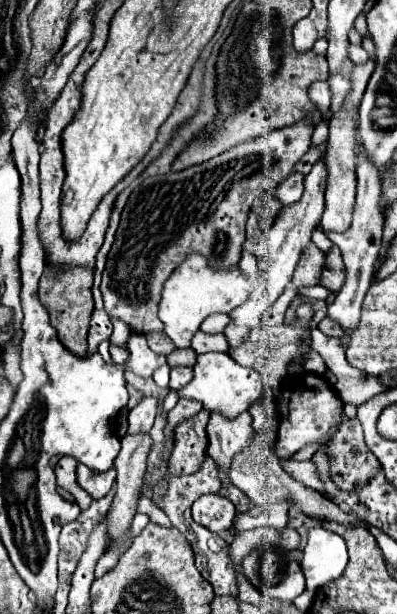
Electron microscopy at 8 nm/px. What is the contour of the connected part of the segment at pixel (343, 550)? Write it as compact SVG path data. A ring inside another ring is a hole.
M321 525L312 528L308 535L310 541L300 563L306 575L306 589L316 591L318 587L342 575L348 562L348 552L344 539Z

